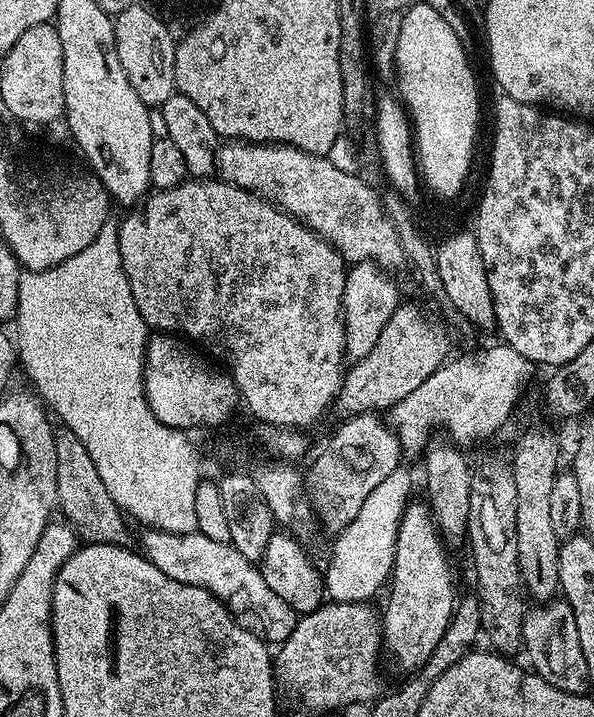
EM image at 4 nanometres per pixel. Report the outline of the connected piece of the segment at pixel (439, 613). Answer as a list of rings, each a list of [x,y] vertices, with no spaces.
[[[424,502],[409,503],[396,535],[396,553],[390,568],[390,607],[386,618],[379,621],[380,630],[374,640],[375,651],[370,654],[375,674],[383,685],[393,683],[392,660],[404,674],[411,674],[423,666],[434,646],[438,646],[442,634],[446,634],[458,596],[452,593],[452,564],[444,547],[445,541],[432,520],[432,509]]]

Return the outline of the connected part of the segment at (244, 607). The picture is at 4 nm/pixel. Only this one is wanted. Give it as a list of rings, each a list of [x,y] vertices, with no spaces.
[[[199,534],[178,536],[165,544],[168,545],[164,548],[162,568],[170,578],[182,586],[198,589],[222,605],[229,619],[245,633],[253,632],[248,634],[255,637],[265,649],[277,650],[286,645],[295,633],[302,613],[289,600],[282,598],[282,594],[275,592],[263,575],[252,572],[232,547]]]

